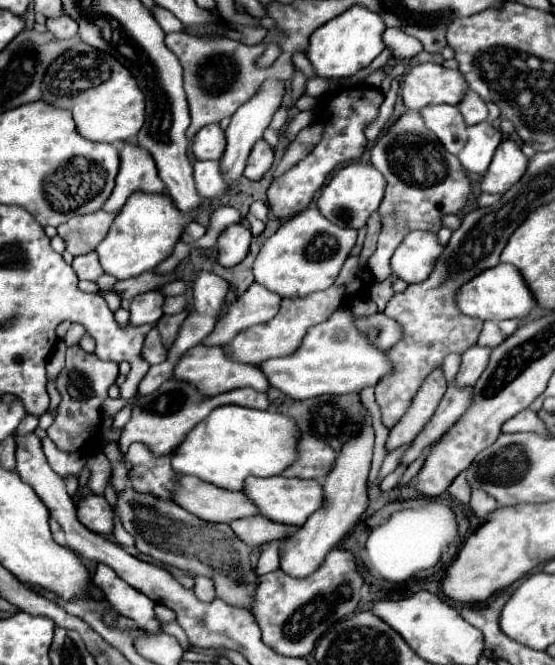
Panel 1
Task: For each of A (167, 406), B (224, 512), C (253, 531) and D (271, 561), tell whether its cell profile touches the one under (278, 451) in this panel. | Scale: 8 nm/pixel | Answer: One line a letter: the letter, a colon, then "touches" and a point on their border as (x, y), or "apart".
A: touches (214, 409)
B: touches (212, 482)
C: apart
D: apart

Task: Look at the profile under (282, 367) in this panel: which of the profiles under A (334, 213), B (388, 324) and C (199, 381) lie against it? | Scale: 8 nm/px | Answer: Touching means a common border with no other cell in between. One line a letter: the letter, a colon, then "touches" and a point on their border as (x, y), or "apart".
A: apart
B: touches (367, 337)
C: touches (265, 376)

